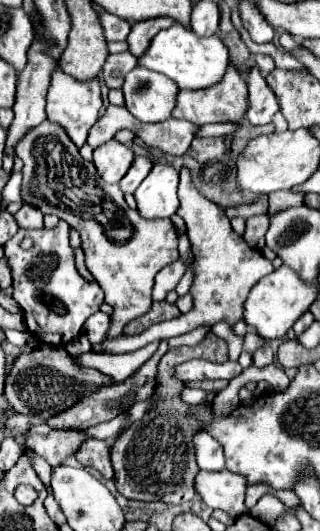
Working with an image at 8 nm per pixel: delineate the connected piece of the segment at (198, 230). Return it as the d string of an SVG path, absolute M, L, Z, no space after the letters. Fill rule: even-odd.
M186 169L180 171L180 185L178 185L178 197L180 197L180 207L178 215L184 219L190 239L190 251L194 255L194 283L192 283L192 297L194 297L194 307L190 313L170 319L158 325L152 325L140 335L134 337L116 337L116 341L102 342L104 353L128 353L136 351L152 341L158 341L162 337L170 339L176 335L184 335L200 325L216 325L220 321L226 321L230 327L234 327L242 319L242 303L248 297L248 291L268 273L274 271L274 265L270 259L266 259L260 251L254 251L248 247L242 237L238 237L230 225L230 219L226 217L224 209L208 201L204 195L200 195L192 181L190 173Z

